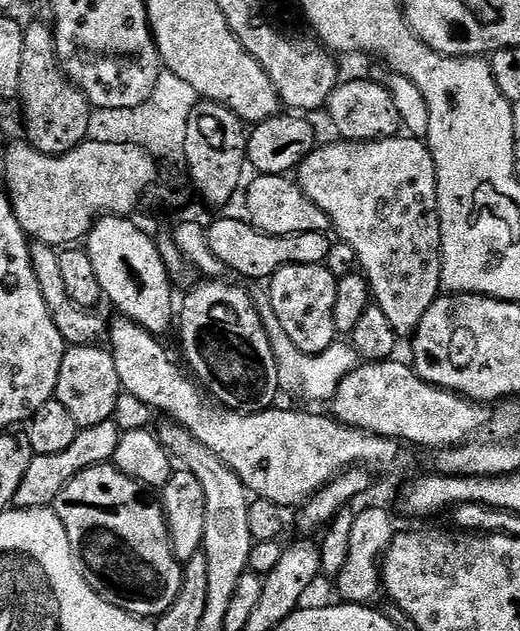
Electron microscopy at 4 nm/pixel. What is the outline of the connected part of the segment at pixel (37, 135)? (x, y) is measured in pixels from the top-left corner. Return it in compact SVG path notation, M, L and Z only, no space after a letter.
M49 22L26 23L24 54L20 65L20 89L16 96L22 102L22 119L26 122L25 142L45 155L63 155L87 142L88 119L92 110L86 94L67 79L54 52L54 28Z

